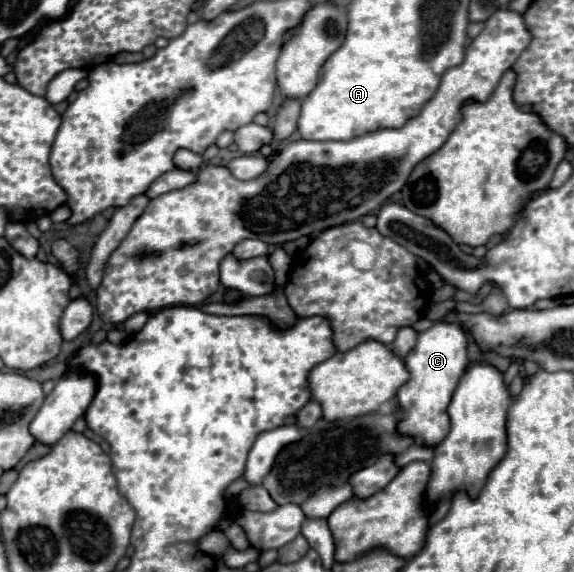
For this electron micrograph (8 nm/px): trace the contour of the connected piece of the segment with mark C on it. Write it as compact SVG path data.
M438 320L428 330L418 334L414 350L410 350L404 360L410 370L410 380L398 390L398 406L402 406L402 430L422 438L428 446L436 446L450 430L450 416L446 408L468 366L466 332L454 322Z

